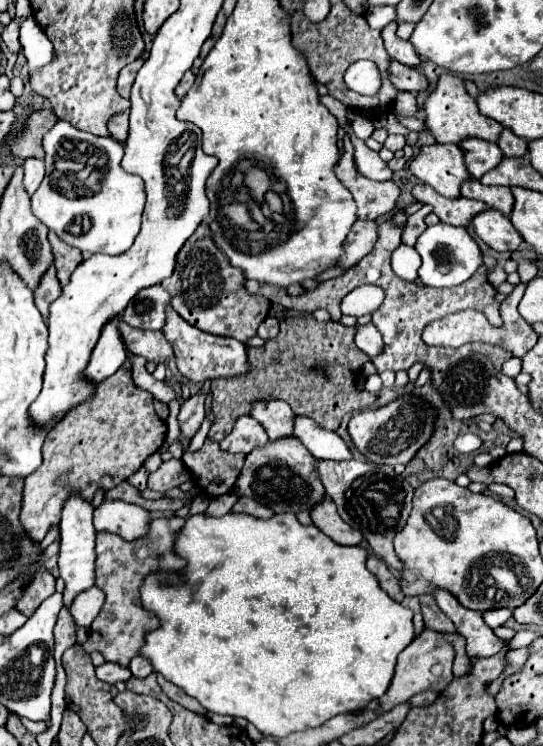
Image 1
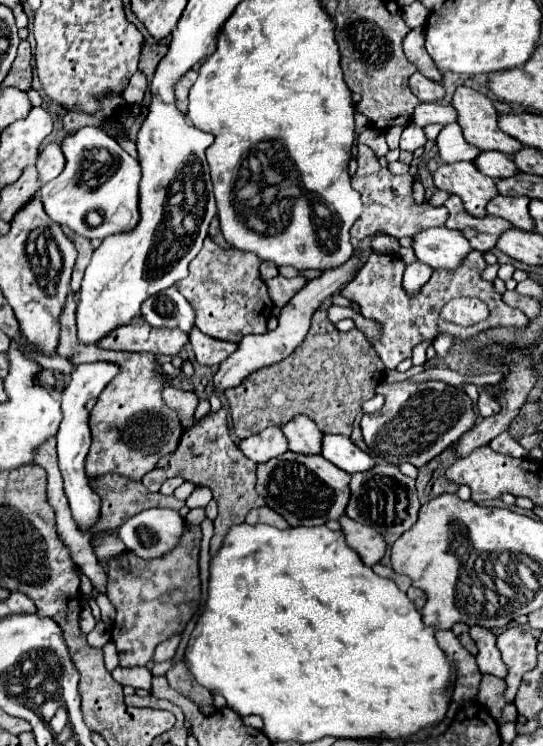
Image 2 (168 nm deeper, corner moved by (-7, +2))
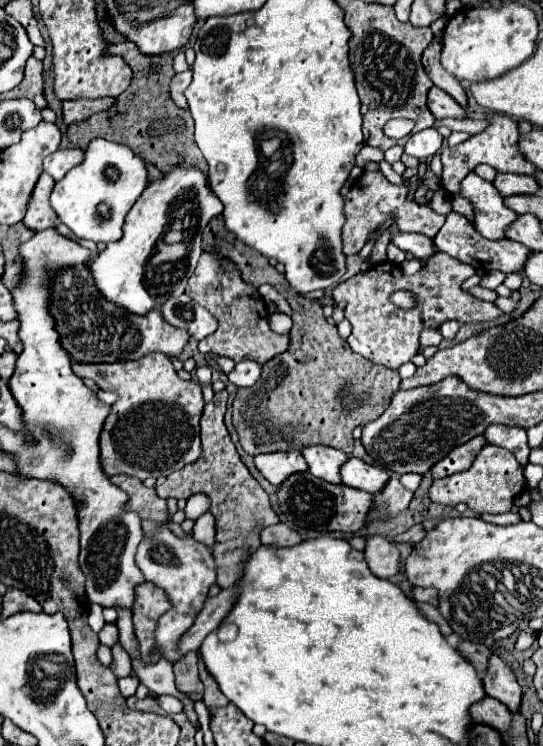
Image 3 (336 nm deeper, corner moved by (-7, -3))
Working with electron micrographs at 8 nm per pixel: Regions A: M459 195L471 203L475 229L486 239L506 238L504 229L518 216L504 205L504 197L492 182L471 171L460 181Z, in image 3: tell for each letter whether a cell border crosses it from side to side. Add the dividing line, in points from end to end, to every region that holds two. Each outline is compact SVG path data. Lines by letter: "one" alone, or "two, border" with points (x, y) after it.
A: one

